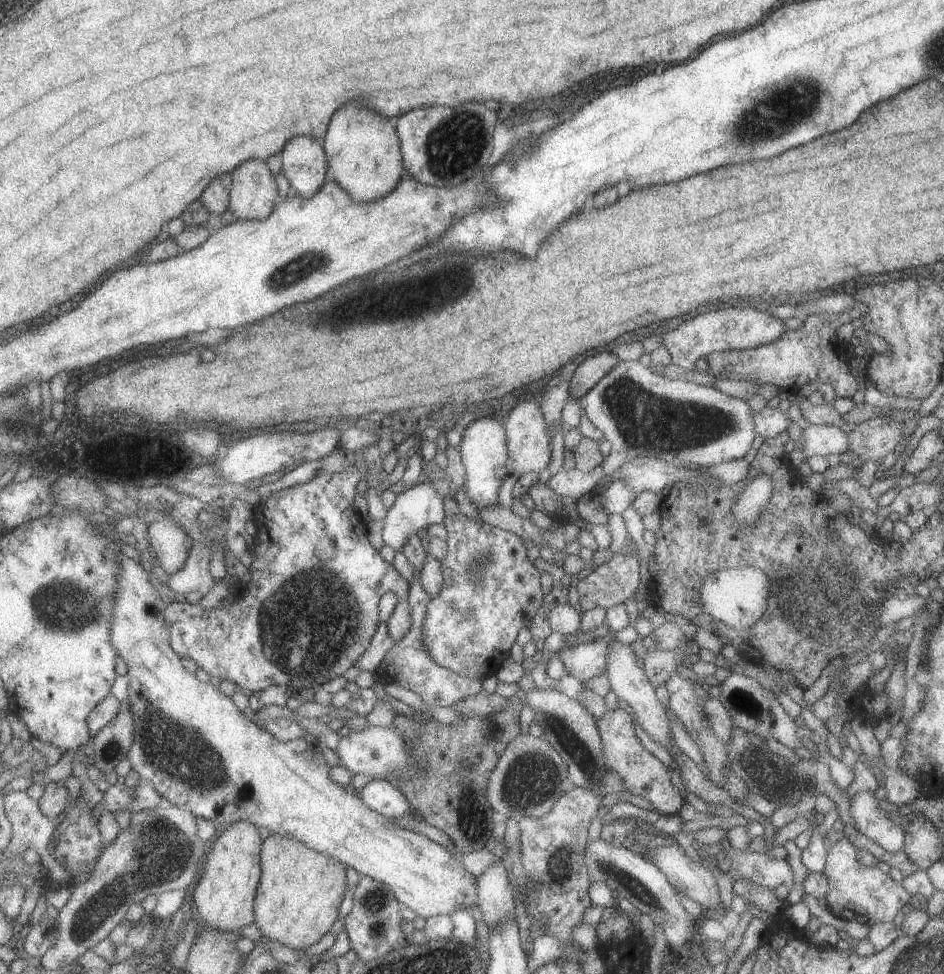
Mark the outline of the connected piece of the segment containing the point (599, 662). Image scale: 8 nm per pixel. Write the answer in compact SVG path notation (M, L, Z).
M598 637L592 642L583 642L576 648L560 652L567 672L580 680L589 680L605 673L610 658L609 637Z

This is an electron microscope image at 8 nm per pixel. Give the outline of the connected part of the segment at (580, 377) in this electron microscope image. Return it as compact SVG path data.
M616 349L582 356L577 374L571 380L572 397L582 398L601 378L614 370L620 360Z

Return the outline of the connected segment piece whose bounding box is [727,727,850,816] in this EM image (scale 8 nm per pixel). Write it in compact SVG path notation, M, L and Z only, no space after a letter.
M738 727L732 730L732 740L727 754L734 774L744 780L755 795L776 801L781 807L782 805L796 806L809 797L814 800L819 792L825 793L837 806L839 816L850 816L850 797L832 779L830 767L823 760L806 762L803 758L800 762L788 762L786 758L774 754L767 741L760 738L758 734L746 732Z

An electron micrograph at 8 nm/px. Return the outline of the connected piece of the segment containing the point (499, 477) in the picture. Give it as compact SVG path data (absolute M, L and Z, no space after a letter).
M486 416L472 422L463 434L459 447L463 451L462 458L467 469L466 492L477 509L488 508L500 504L500 490L512 472L512 458L510 452L510 438L506 422L498 416Z

